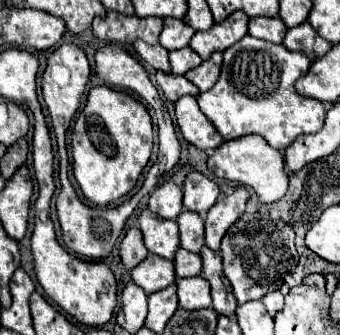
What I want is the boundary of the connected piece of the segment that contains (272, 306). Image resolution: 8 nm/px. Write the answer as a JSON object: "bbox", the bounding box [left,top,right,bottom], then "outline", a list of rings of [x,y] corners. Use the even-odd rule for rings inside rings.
{"bbox":[261,291,283,315],"outline":[[[281,291],[267,293],[261,301],[263,301],[263,305],[267,307],[267,311],[269,311],[271,315],[275,315],[277,311],[281,311],[281,309],[283,309],[283,295],[281,295]]]}

